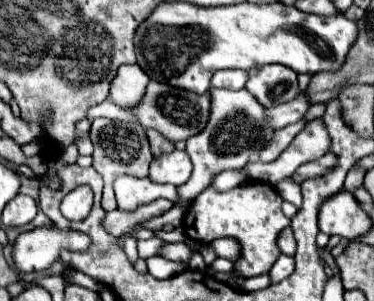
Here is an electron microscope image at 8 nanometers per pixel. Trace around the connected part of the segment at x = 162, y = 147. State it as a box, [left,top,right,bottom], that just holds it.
[146,129,174,157]

